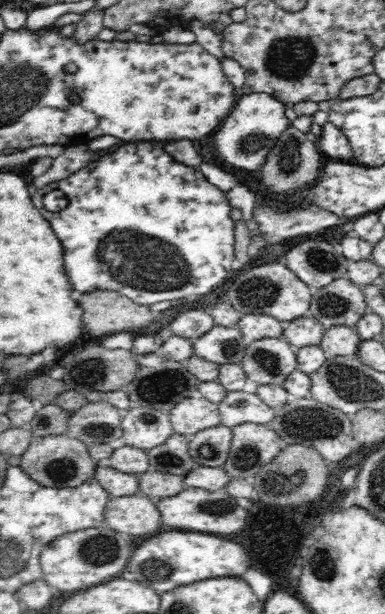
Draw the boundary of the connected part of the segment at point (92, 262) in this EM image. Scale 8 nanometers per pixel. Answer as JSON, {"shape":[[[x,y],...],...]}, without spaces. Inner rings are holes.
{"shape":[[[139,141],[120,143],[118,149],[108,153],[108,156],[102,155],[97,160],[90,162],[90,164],[82,166],[80,170],[76,170],[74,174],[70,174],[64,180],[47,184],[42,190],[38,190],[32,196],[32,200],[34,200],[34,206],[40,210],[40,214],[52,224],[54,234],[60,238],[60,242],[64,246],[64,268],[66,268],[66,274],[68,274],[74,290],[80,290],[80,292],[92,292],[92,290],[116,291],[136,304],[150,306],[150,304],[156,304],[156,302],[164,302],[166,300],[172,301],[180,300],[180,298],[188,298],[188,296],[202,296],[202,294],[208,294],[208,292],[212,292],[214,288],[218,288],[218,286],[222,286],[226,282],[226,278],[230,276],[230,270],[232,270],[232,260],[235,258],[235,221],[230,217],[230,210],[232,210],[233,206],[227,200],[226,193],[218,189],[215,185],[212,185],[204,177],[199,167],[186,165],[174,159],[160,142]],[[50,190],[62,190],[64,192],[66,200],[68,200],[64,210],[60,210],[60,212],[48,212],[44,208],[42,198]]]}

